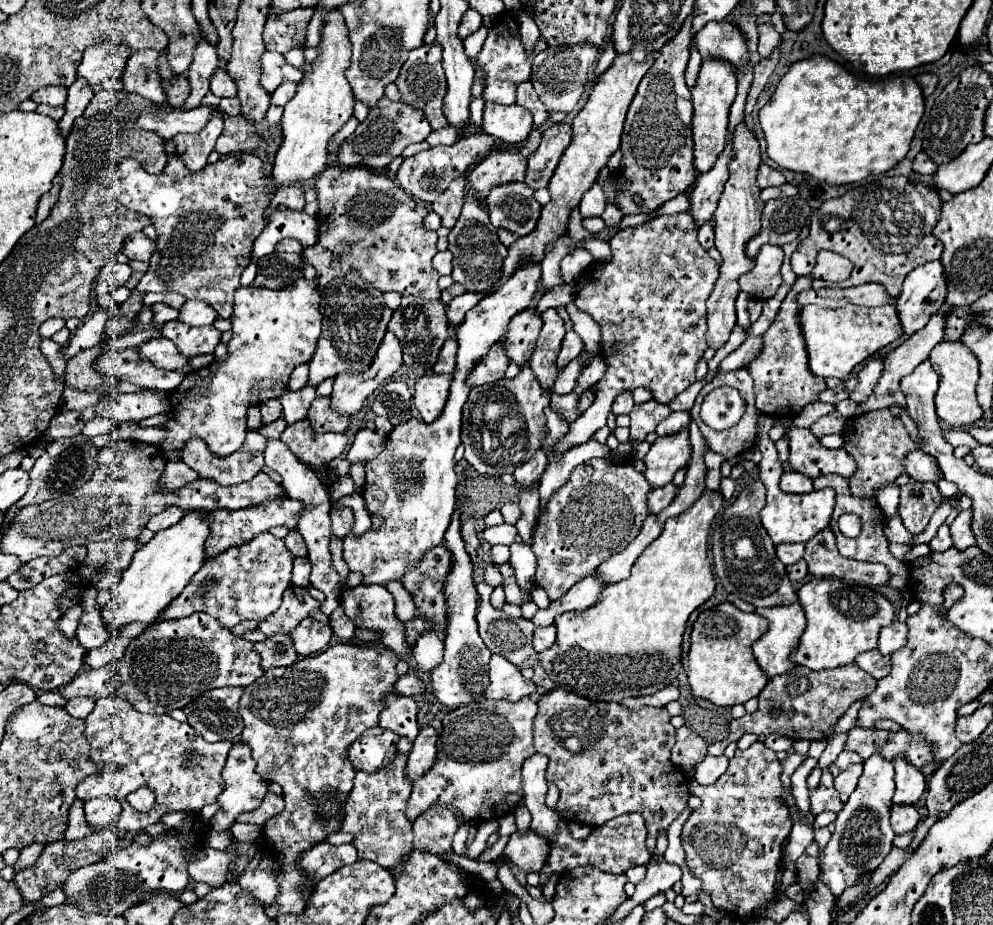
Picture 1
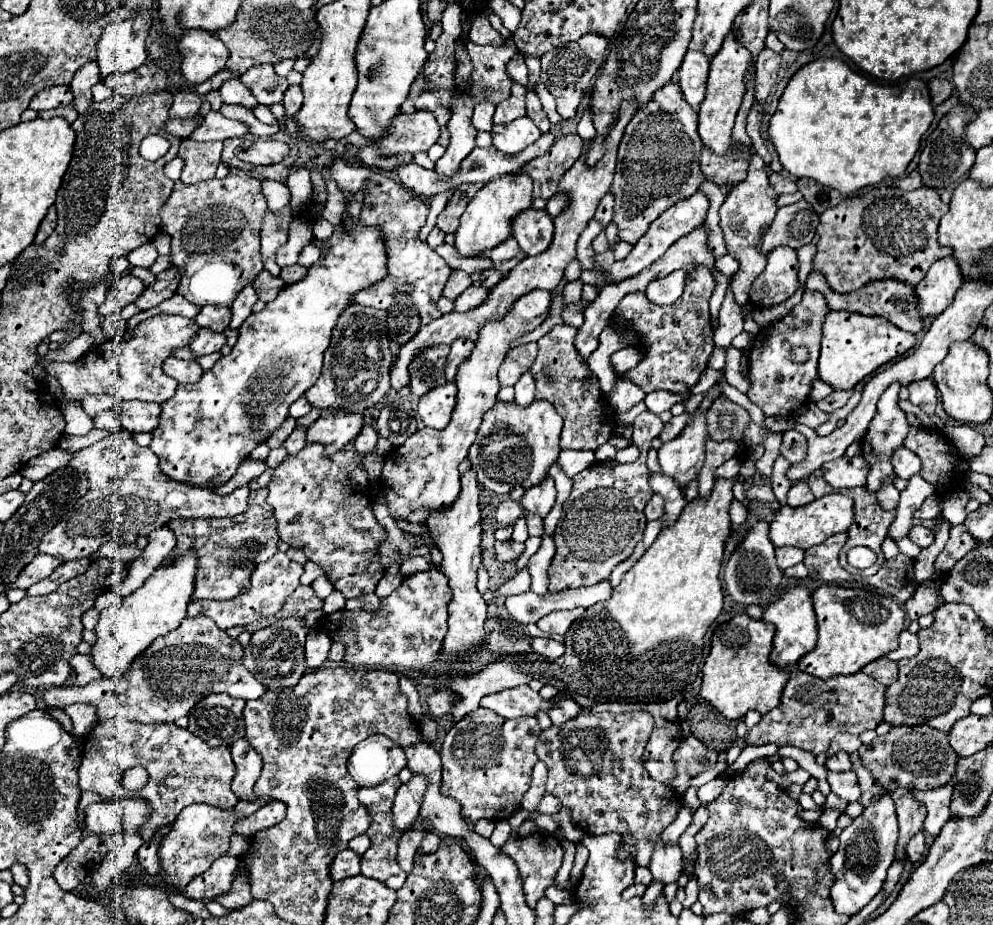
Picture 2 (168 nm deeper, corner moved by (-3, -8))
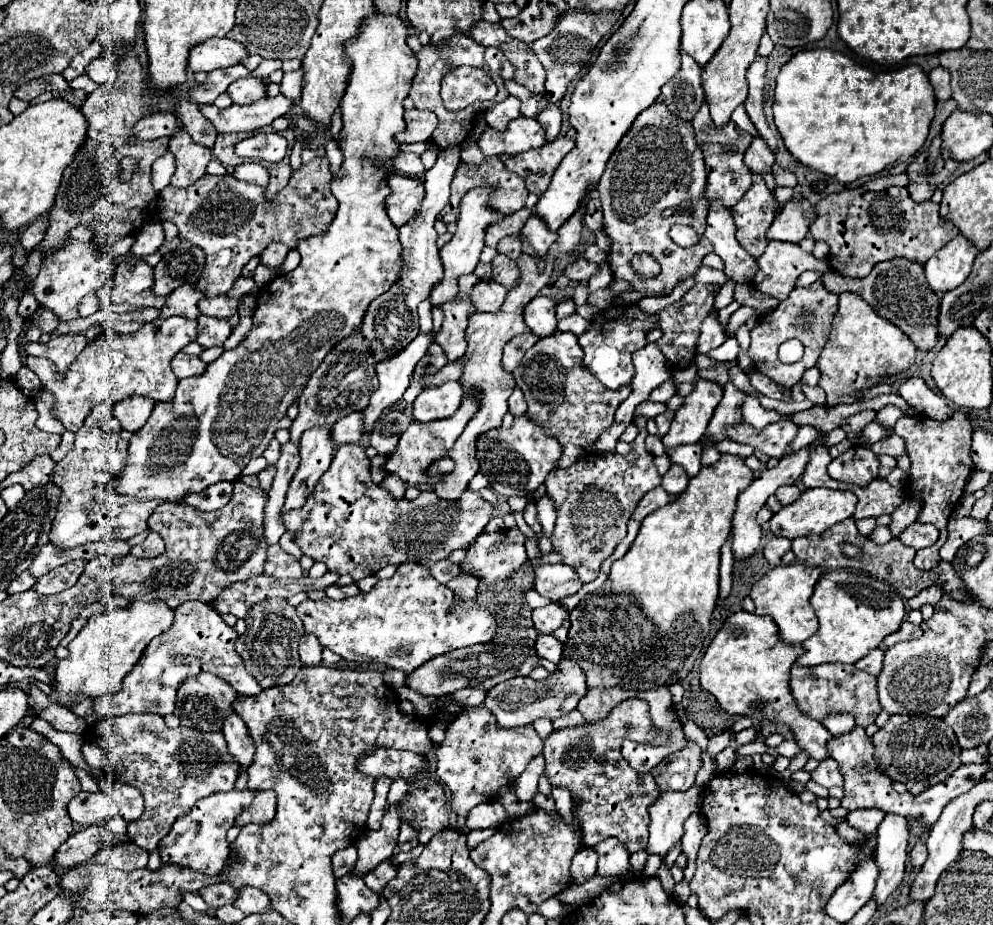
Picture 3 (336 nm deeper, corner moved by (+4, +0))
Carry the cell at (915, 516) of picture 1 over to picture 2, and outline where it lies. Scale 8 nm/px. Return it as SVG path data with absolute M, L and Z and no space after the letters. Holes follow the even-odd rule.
M913 527L913 529L909 531L909 539L911 539L915 545L919 545L921 549L925 549L925 547L929 547L929 545L933 543L935 535L933 535L933 531L927 529L927 527Z

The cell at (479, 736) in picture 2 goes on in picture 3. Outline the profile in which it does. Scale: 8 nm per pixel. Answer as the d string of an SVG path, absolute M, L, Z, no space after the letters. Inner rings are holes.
M484 705L470 707L448 725L446 739L436 749L436 779L450 789L454 813L466 817L476 805L496 801L500 789L514 783L532 757L540 753L542 739L532 725L502 729Z

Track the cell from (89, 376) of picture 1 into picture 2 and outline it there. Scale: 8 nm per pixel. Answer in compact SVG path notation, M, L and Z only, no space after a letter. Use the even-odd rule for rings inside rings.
M89 395L85 401L83 401L83 409L91 415L91 417L97 417L99 411L103 409L113 409L117 405L117 401L109 395Z

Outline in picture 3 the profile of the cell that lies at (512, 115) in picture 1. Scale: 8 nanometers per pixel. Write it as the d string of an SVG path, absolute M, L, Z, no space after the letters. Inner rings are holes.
M522 115L510 121L506 131L496 131L488 127L478 139L478 147L488 157L500 155L500 153L518 155L524 149L534 149L534 147L540 147L542 143L546 143L546 139L538 121Z

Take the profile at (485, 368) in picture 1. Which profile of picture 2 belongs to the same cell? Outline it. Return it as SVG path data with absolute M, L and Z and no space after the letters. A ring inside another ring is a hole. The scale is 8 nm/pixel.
M527 343L527 345L521 345L517 349L511 349L499 367L501 387L515 385L515 381L519 381L519 377L529 371L535 357L537 357L537 345L535 343Z

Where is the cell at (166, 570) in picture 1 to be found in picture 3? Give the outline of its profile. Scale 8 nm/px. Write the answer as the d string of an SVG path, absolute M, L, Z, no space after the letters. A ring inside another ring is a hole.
M140 599L130 601L128 607L124 607L124 609L104 609L102 613L92 615L88 619L88 623L82 627L82 631L76 635L76 639L68 645L70 657L58 661L58 665L56 665L56 675L54 675L56 695L52 695L52 699L64 707L70 707L76 693L84 693L92 699L96 699L100 695L116 693L122 687L124 675L136 665L136 661L140 659L140 655L142 655L144 647L150 643L150 639L154 639L162 631L170 629L172 621L174 621L174 611L164 601L140 601Z

